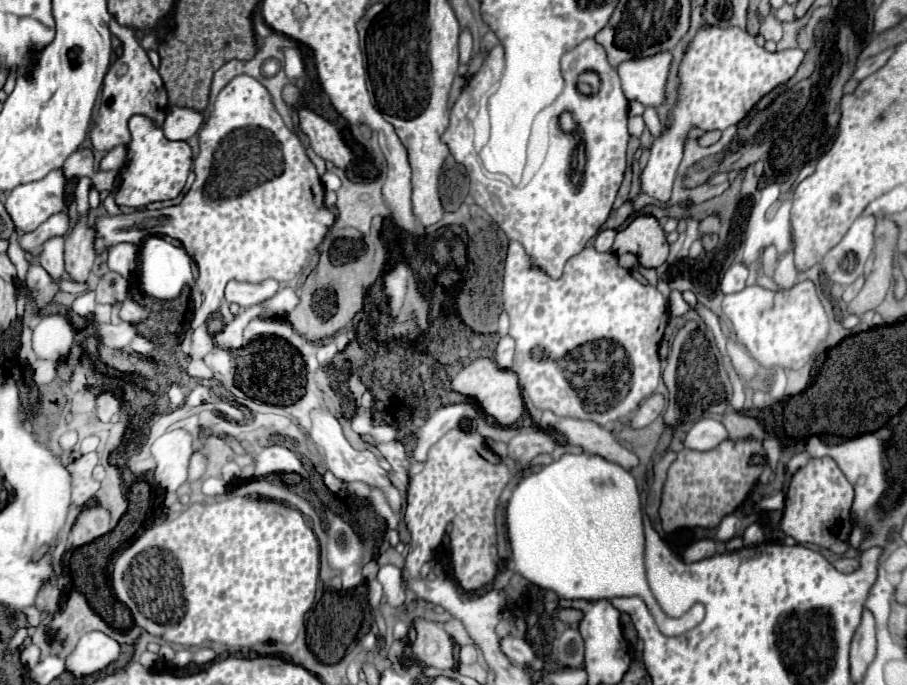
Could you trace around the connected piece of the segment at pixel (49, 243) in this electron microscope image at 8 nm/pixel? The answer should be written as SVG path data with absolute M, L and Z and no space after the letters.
M54 236L48 238L42 246L40 246L40 254L38 254L38 264L44 266L50 276L54 278L54 282L60 282L60 276L64 272L64 238Z

